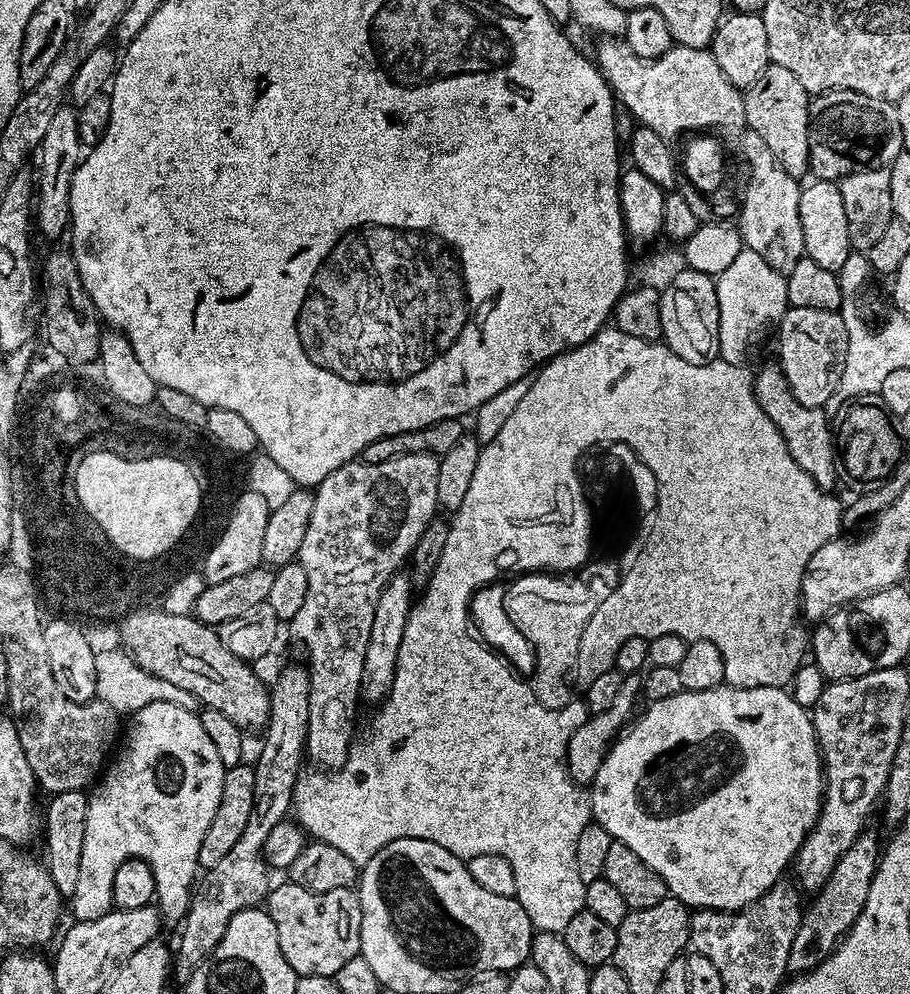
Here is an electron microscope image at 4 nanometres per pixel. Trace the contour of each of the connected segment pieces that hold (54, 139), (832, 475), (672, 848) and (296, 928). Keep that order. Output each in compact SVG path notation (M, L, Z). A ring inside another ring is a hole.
M62 106L58 110L58 114L54 114L54 119L50 122L49 128L46 130L46 138L42 138L42 142L40 143L38 149L38 157L40 156L40 176L38 172L38 179L35 181L34 184L34 224L35 227L38 229L39 235L40 232L42 235L45 236L48 240L56 240L59 238L60 235L65 235L66 229L72 223L72 211L70 210L70 186L74 182L74 174L78 170L78 166L80 165L80 161L82 159L82 145L80 142L80 135L78 134L78 122L76 121L76 113L77 109L72 106Z
M772 362L772 364L766 365L760 373L757 371L754 383L756 397L762 410L766 410L770 422L774 422L774 426L778 426L778 430L782 434L790 454L798 462L798 466L802 466L802 470L806 470L814 478L814 482L819 488L832 490L832 487L837 487L834 428L830 423L830 416L828 420L827 411L824 408L802 406L802 402L798 402L798 398L794 398L779 363Z
M726 683L718 685L714 690L679 692L678 694L674 694L674 698L662 698L661 700L651 701L647 707L648 709L641 714L640 721L638 721L638 716L635 723L633 723L631 727L629 727L627 731L615 741L615 743L613 743L611 748L609 748L606 758L598 770L598 774L592 779L590 785L592 819L595 823L603 826L607 832L611 834L613 840L617 840L626 846L630 846L630 850L634 850L634 854L638 854L638 858L642 858L642 862L646 862L646 866L650 866L650 870L657 872L662 878L662 882L666 882L669 893L675 896L677 900L682 901L683 904L688 905L689 909L699 910L701 908L713 908L719 912L738 912L741 908L745 908L747 904L754 903L759 896L766 894L772 887L774 887L781 877L783 877L780 875L782 875L787 868L789 871L790 865L795 861L796 851L802 846L802 842L808 836L808 831L816 825L816 819L820 813L820 804L824 800L824 765L820 759L820 747L816 741L809 709L803 708L803 706L793 698L791 691L785 690L784 688L736 688L732 684Z
M283 882L271 889L266 897L266 911L269 918L274 922L274 930L278 930L278 946L282 946L282 954L286 958L286 962L290 962L290 966L295 970L297 977L301 976L331 976L335 977L338 970L342 970L342 966L346 966L346 962L350 962L350 958L360 955L360 927L362 926L362 914L360 913L360 898L352 888L343 888L342 890L326 890L325 892L311 892L302 886L291 882Z

